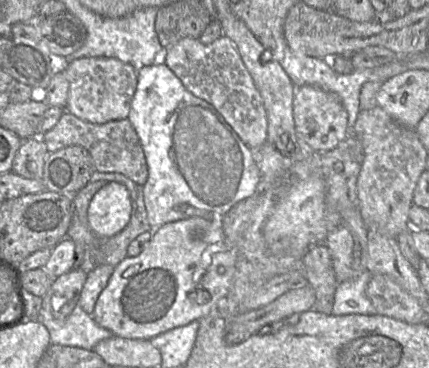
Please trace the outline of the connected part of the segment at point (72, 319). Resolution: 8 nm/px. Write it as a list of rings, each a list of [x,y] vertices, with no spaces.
[[[79,303],[64,320],[46,319],[39,314],[36,321],[48,329],[51,345],[93,350],[100,341],[114,336],[111,331],[98,325],[92,315],[86,313]]]

